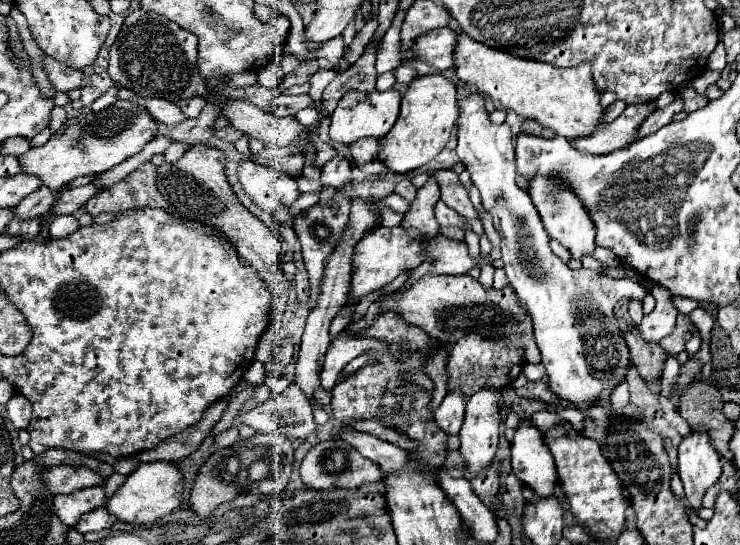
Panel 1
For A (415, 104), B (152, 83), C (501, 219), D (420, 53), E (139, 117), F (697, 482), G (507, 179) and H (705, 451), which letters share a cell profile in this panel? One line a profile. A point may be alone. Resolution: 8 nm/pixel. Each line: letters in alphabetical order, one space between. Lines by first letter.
A
B
C G
D
E
F H

